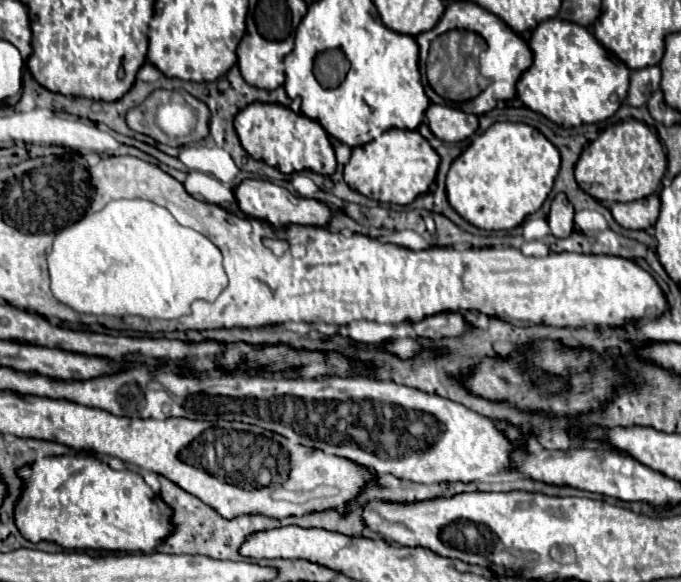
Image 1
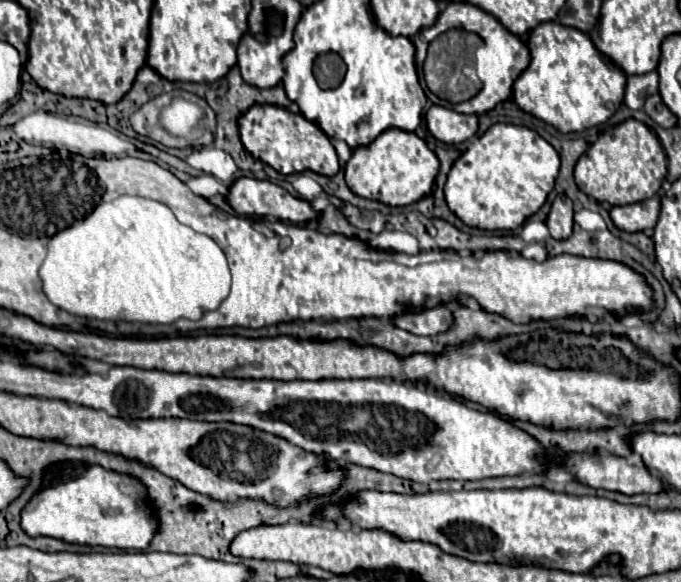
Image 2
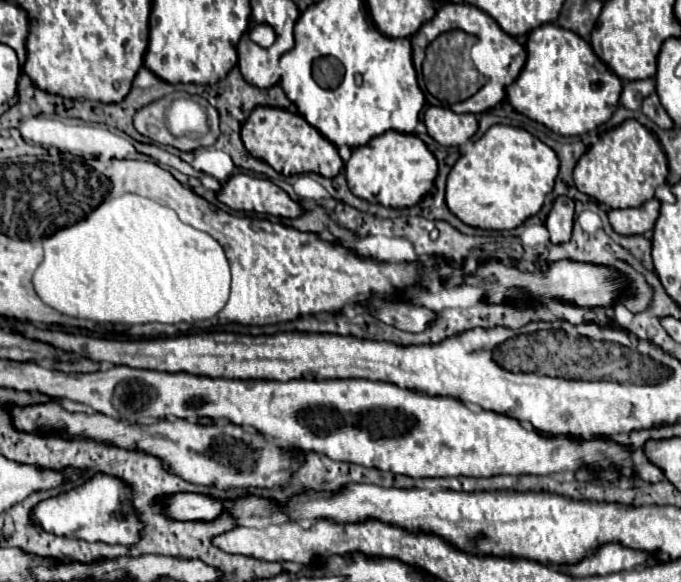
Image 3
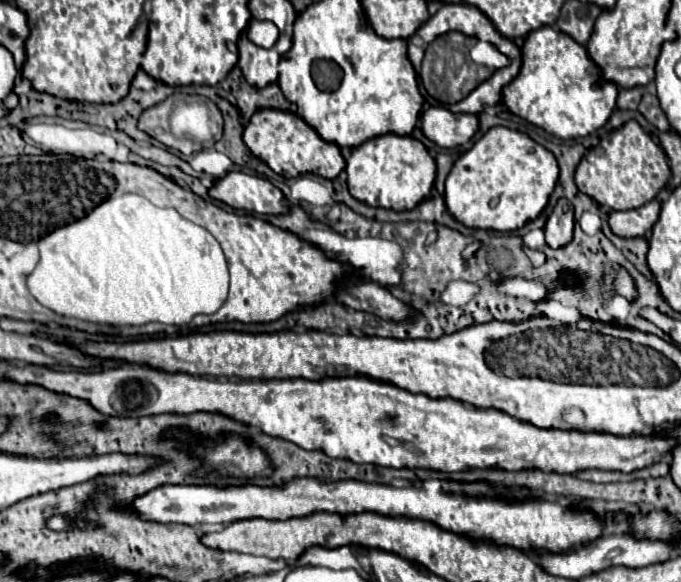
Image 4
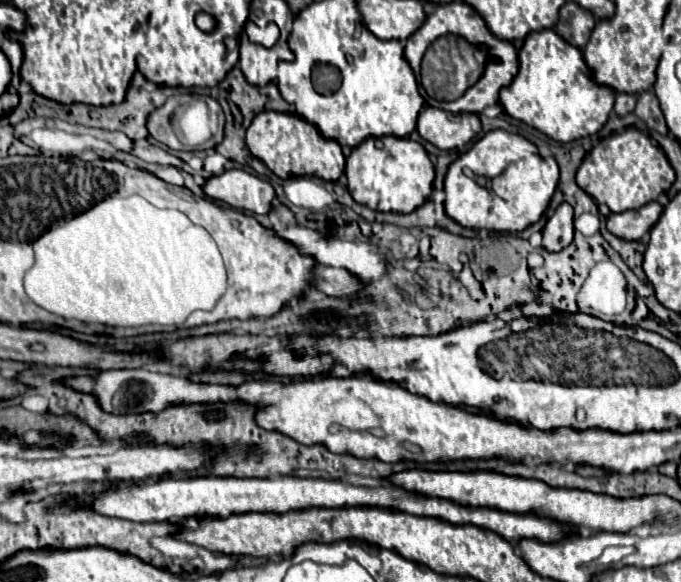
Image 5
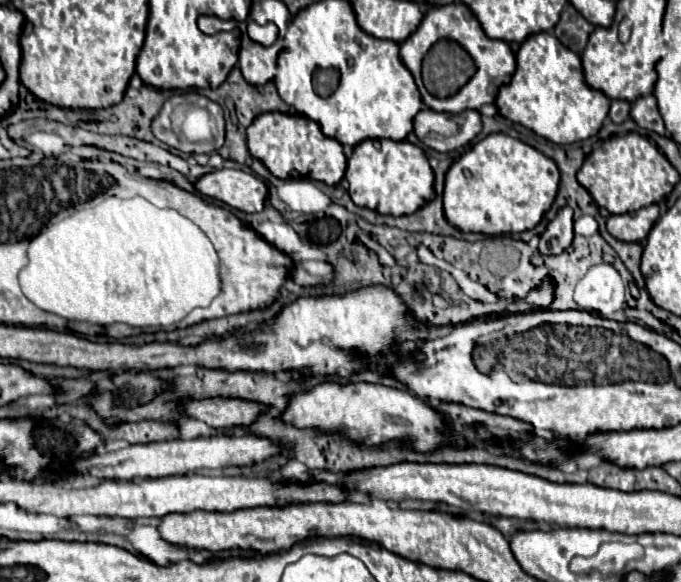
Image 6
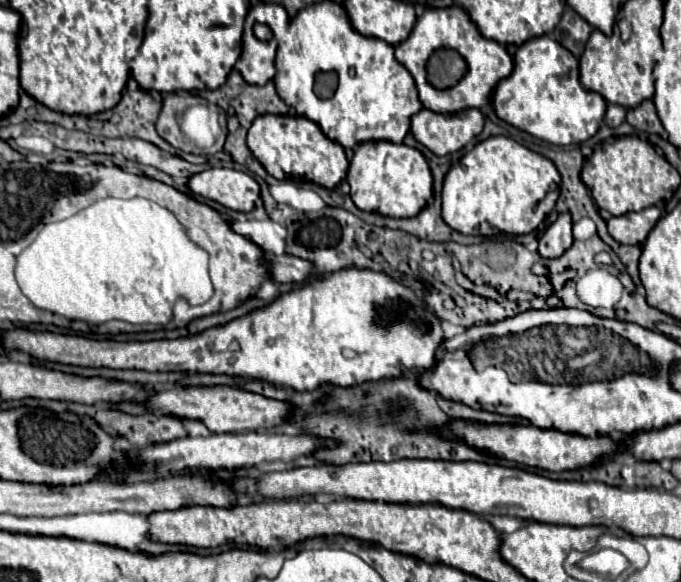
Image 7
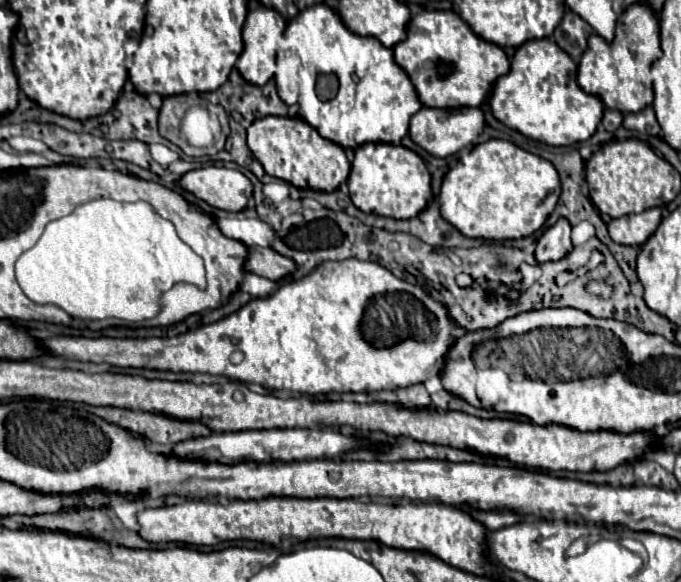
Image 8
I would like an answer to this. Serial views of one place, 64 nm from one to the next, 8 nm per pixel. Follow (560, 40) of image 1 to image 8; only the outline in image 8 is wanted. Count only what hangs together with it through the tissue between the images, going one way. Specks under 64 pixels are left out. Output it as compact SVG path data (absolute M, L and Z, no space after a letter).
M550 38L528 40L516 50L510 72L494 84L490 108L508 128L550 146L570 146L588 140L596 132L604 112L602 100L578 86L576 62Z

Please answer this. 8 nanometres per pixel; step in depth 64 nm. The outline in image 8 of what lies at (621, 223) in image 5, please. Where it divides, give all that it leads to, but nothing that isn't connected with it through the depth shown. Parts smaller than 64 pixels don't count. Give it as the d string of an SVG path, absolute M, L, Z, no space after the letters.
M648 208L640 214L626 214L610 220L608 232L610 238L626 246L642 246L658 228L662 220L660 208Z

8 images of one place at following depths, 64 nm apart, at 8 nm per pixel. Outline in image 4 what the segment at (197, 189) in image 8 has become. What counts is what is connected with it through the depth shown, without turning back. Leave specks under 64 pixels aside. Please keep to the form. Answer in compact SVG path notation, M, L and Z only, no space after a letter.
M228 172L214 182L210 196L236 210L256 214L286 214L290 208L284 204L284 194L266 178L250 176L246 172Z

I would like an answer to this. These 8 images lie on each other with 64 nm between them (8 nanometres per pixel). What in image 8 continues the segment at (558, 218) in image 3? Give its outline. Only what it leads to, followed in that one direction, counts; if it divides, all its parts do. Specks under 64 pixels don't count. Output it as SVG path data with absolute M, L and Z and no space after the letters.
M560 218L554 226L544 230L536 244L536 260L538 262L550 262L550 260L560 260L572 250L572 240L570 240L570 222L566 218Z

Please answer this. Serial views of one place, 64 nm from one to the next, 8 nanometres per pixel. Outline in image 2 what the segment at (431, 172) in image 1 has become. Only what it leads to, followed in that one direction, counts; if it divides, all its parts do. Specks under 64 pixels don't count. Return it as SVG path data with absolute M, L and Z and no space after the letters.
M390 128L366 146L358 146L344 166L348 188L364 198L380 200L390 206L408 206L430 194L438 174L438 158L416 132Z

